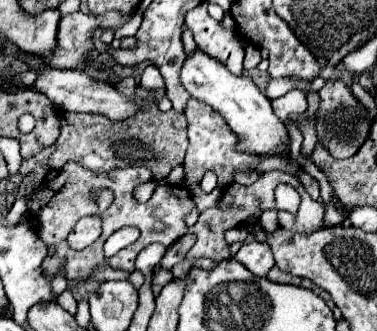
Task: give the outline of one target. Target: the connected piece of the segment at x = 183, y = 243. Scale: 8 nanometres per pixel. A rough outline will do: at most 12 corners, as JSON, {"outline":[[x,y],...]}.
{"outline":[[185,234],[165,252],[161,266],[171,270],[195,244],[193,234]]}

